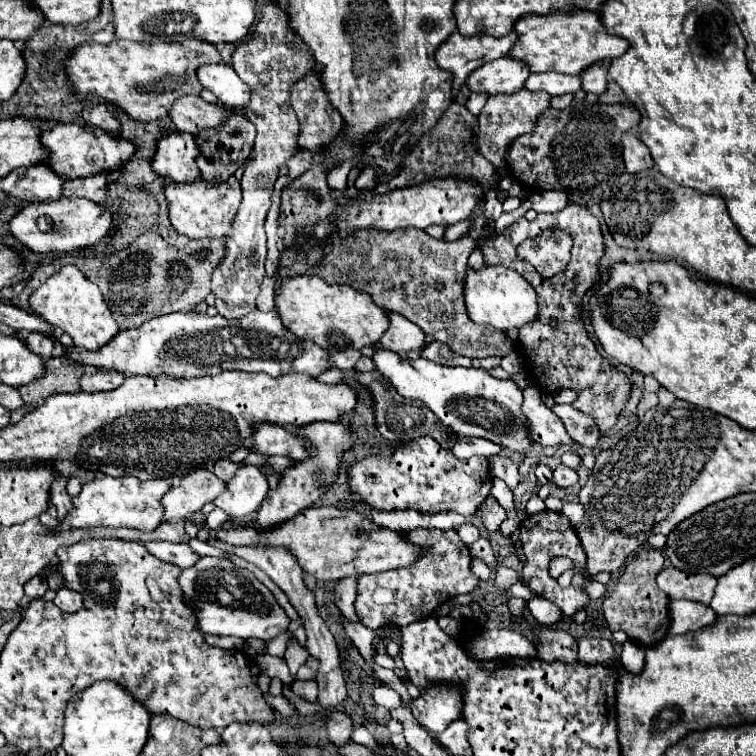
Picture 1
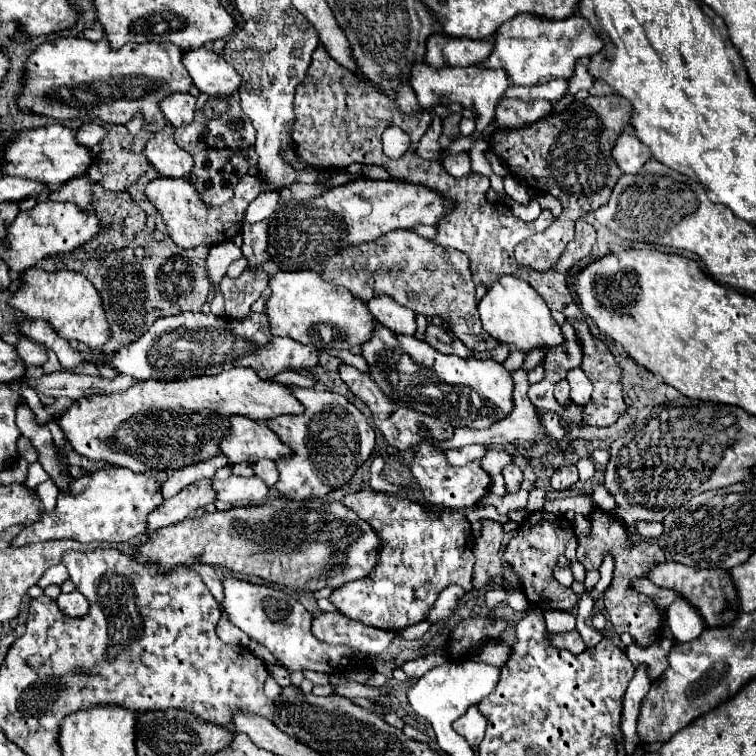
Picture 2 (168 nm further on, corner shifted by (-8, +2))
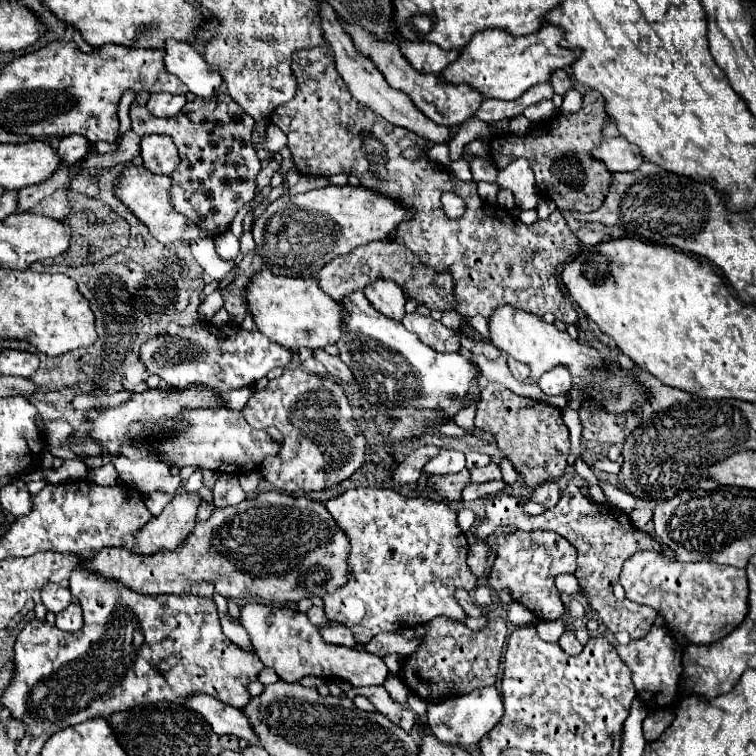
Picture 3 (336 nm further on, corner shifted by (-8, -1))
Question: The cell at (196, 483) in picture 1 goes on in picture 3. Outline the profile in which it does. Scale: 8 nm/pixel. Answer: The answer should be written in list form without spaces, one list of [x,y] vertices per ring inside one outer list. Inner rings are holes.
[[[180,491],[158,517],[152,517],[136,535],[138,547],[134,551],[150,555],[158,549],[176,549],[178,543],[186,539],[186,535],[196,525],[196,513],[202,505],[202,497],[198,493]]]

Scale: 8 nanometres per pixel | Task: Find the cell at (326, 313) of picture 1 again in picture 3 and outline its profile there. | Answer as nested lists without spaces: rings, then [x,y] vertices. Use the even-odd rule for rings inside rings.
[[[268,269],[254,275],[246,287],[246,301],[258,331],[292,351],[298,351],[300,347],[322,349],[326,345],[336,345],[348,317],[344,307],[318,287],[316,279],[272,275]]]

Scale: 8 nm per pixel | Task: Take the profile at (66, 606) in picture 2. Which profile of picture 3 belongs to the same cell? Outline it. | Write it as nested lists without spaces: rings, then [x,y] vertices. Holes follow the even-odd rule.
[[[72,603],[68,605],[66,609],[62,609],[58,615],[56,615],[56,627],[60,627],[62,631],[66,633],[74,633],[82,627],[82,607]]]

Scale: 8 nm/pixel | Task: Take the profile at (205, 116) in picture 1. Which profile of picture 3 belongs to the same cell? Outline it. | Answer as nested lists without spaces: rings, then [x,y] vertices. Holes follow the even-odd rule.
[[[152,93],[150,101],[146,103],[148,111],[156,117],[174,117],[186,103],[184,95],[172,95],[172,93]]]

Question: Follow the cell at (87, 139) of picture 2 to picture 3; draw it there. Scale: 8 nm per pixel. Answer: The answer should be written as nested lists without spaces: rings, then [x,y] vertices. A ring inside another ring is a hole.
[[[66,135],[60,139],[58,143],[58,155],[64,157],[64,163],[76,163],[78,159],[82,159],[88,153],[90,143],[86,141],[86,137],[82,135]]]

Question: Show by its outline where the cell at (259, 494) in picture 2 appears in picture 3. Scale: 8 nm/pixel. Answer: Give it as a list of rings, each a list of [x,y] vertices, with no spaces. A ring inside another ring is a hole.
[[[196,469],[184,483],[184,491],[198,491],[204,487],[204,481],[202,481],[202,469]]]

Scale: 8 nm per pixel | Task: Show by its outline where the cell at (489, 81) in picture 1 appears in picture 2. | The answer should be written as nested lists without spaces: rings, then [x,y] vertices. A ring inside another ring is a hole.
[[[416,62],[412,66],[412,74],[410,74],[410,86],[414,88],[418,102],[422,108],[432,110],[434,106],[442,104],[442,100],[450,102],[450,104],[460,104],[462,108],[470,108],[474,110],[474,122],[476,122],[476,130],[472,132],[472,148],[470,148],[470,158],[472,158],[472,170],[480,172],[490,179],[491,188],[499,195],[500,201],[505,196],[503,178],[496,176],[490,170],[490,164],[484,158],[484,152],[488,148],[488,142],[482,138],[486,126],[494,120],[494,108],[500,100],[500,96],[504,94],[504,90],[510,86],[506,72],[504,70],[486,70],[486,68],[478,68],[478,66],[466,66],[466,68],[430,68],[422,62]]]

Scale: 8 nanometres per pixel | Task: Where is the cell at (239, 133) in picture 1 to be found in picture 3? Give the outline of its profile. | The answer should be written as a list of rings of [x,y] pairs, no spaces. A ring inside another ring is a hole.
[[[218,95],[212,99],[196,97],[170,119],[154,117],[146,107],[134,103],[130,107],[130,117],[134,133],[170,135],[178,147],[182,165],[178,165],[178,169],[170,175],[172,205],[198,227],[206,231],[222,229],[224,233],[230,227],[236,211],[256,195],[254,177],[260,171],[260,159],[250,141],[254,121],[250,121],[250,117],[246,117],[246,113],[238,109],[238,103],[228,95]]]

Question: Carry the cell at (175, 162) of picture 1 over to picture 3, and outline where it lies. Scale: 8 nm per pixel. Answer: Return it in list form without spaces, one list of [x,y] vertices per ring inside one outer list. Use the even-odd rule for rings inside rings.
[[[144,135],[140,155],[144,159],[144,167],[152,173],[172,175],[180,165],[180,155],[166,135]]]

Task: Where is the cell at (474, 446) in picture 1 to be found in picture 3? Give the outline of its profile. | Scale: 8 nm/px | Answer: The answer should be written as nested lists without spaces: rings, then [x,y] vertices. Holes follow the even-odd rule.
[[[444,449],[426,463],[424,473],[428,473],[428,475],[446,475],[446,473],[458,473],[464,467],[466,467],[466,455],[462,451],[454,451],[454,449],[446,451]]]

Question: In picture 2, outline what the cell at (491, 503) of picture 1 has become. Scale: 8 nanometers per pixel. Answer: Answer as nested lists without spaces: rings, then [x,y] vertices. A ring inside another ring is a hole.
[[[490,520],[484,522],[482,538],[478,538],[476,546],[474,546],[476,564],[474,564],[472,584],[476,590],[482,590],[484,586],[488,586],[490,578],[502,576],[502,572],[504,572],[502,560],[498,556],[500,546],[502,546],[502,536],[504,536],[504,530],[500,524],[490,522]]]

